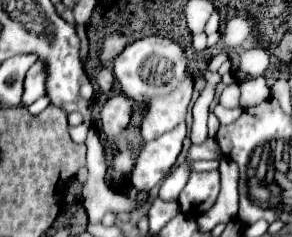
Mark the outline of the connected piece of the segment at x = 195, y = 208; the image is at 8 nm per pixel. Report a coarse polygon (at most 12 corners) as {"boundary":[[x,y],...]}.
{"boundary":[[192,172],[180,193],[182,214],[198,218],[220,192],[220,172]]}

